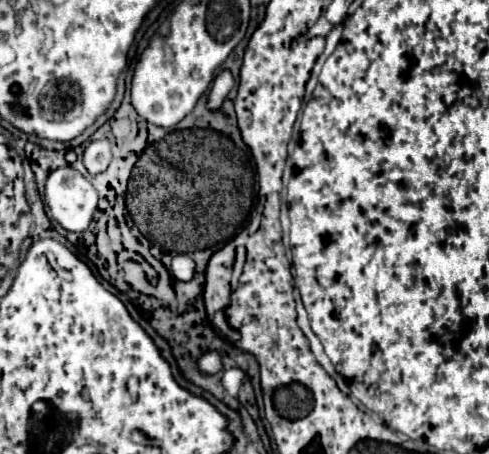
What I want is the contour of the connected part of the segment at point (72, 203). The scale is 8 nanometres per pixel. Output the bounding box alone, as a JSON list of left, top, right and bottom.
[45,167,97,233]

